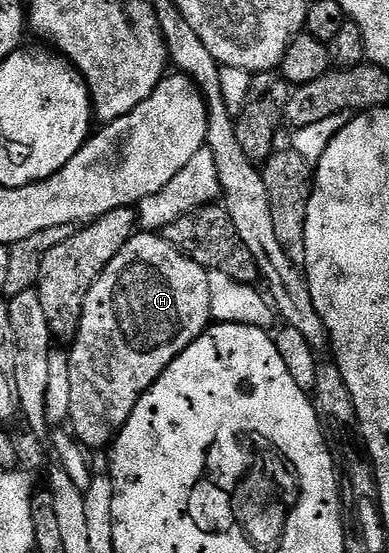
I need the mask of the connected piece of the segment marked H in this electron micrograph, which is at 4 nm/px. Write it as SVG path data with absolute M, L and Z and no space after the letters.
M143 230L132 235L126 242L126 246L122 246L122 250L118 250L118 254L114 254L110 266L106 266L106 270L102 270L98 282L94 282L94 286L86 298L86 306L82 310L82 322L78 326L75 340L71 341L68 352L70 362L70 414L68 420L70 425L72 424L71 431L85 449L107 449L115 440L116 435L126 426L130 414L134 414L134 406L138 406L142 394L146 394L146 390L150 390L150 386L154 386L154 382L164 373L166 366L170 366L170 362L174 362L174 358L178 358L178 354L182 354L182 350L186 350L186 346L190 346L190 342L197 340L213 323L208 273L209 269L198 266L198 262L183 256L172 243L164 239L163 235Z

